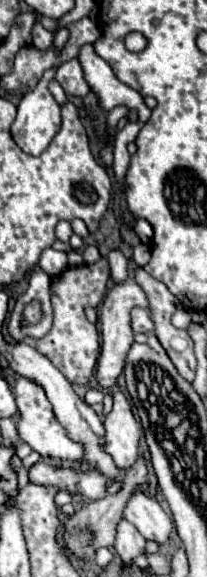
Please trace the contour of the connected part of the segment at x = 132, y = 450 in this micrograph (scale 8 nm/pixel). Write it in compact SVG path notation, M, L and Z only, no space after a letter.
M114 392L114 408L104 420L106 452L114 458L118 468L130 468L138 458L140 426L122 392Z

